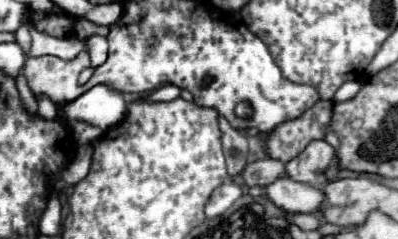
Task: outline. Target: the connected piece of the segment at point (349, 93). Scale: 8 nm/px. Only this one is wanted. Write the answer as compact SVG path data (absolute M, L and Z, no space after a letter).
M361 80L345 82L345 84L335 92L333 100L335 100L335 102L347 102L347 100L351 100L351 98L355 98L355 96L357 96L357 92L361 90L361 86L363 86L363 82L361 82Z

